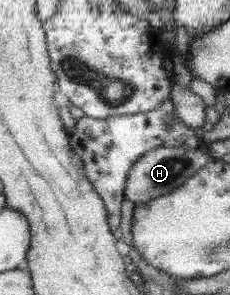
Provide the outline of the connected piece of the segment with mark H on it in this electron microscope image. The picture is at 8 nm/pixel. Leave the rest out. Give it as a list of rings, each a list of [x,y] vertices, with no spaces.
[[[205,145],[198,149],[175,149],[170,147],[155,148],[149,154],[138,159],[129,172],[126,183],[125,198],[135,204],[135,208],[147,200],[157,199],[170,194],[175,188],[181,187],[190,177],[205,167],[212,157]]]

